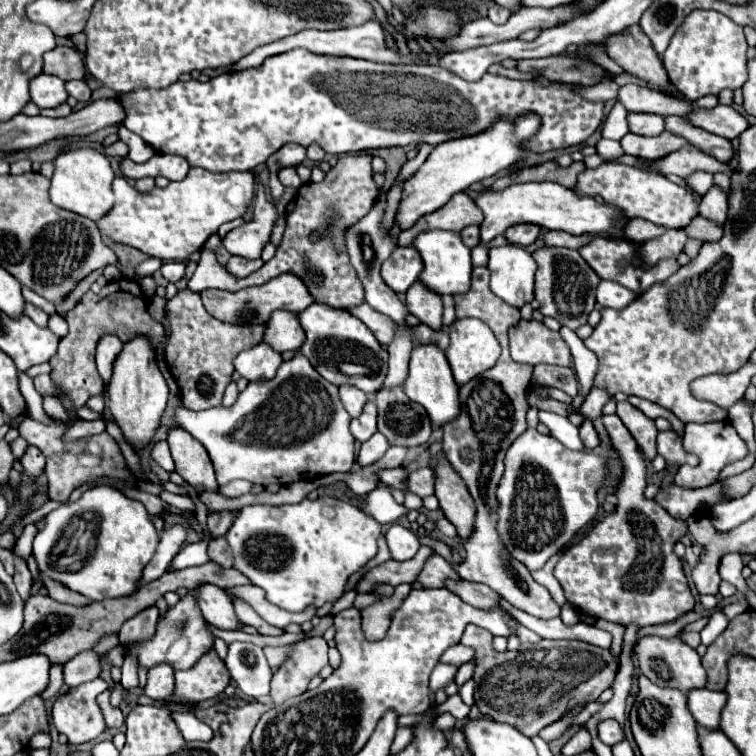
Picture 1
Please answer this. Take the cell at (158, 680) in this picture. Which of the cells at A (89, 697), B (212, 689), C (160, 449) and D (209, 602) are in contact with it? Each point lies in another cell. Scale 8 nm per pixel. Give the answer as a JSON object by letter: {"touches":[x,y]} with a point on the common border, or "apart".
{"A":"apart","B":{"touches":[174,682]},"C":"apart","D":"apart"}

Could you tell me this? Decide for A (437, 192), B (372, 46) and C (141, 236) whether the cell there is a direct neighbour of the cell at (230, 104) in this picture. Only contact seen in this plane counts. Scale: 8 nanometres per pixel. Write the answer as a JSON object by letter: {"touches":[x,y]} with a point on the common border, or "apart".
{"A":{"touches":[497,121]},"B":{"touches":[325,54]},"C":{"touches":[220,172]}}

